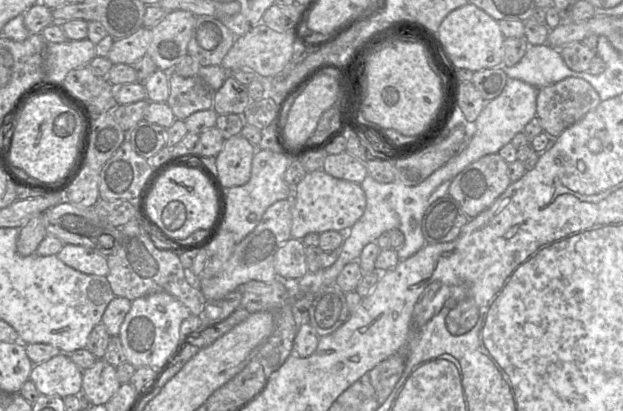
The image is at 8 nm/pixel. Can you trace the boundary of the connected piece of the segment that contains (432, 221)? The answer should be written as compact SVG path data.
M449 194L435 201L422 219L425 244L450 242L458 237L470 218Z

